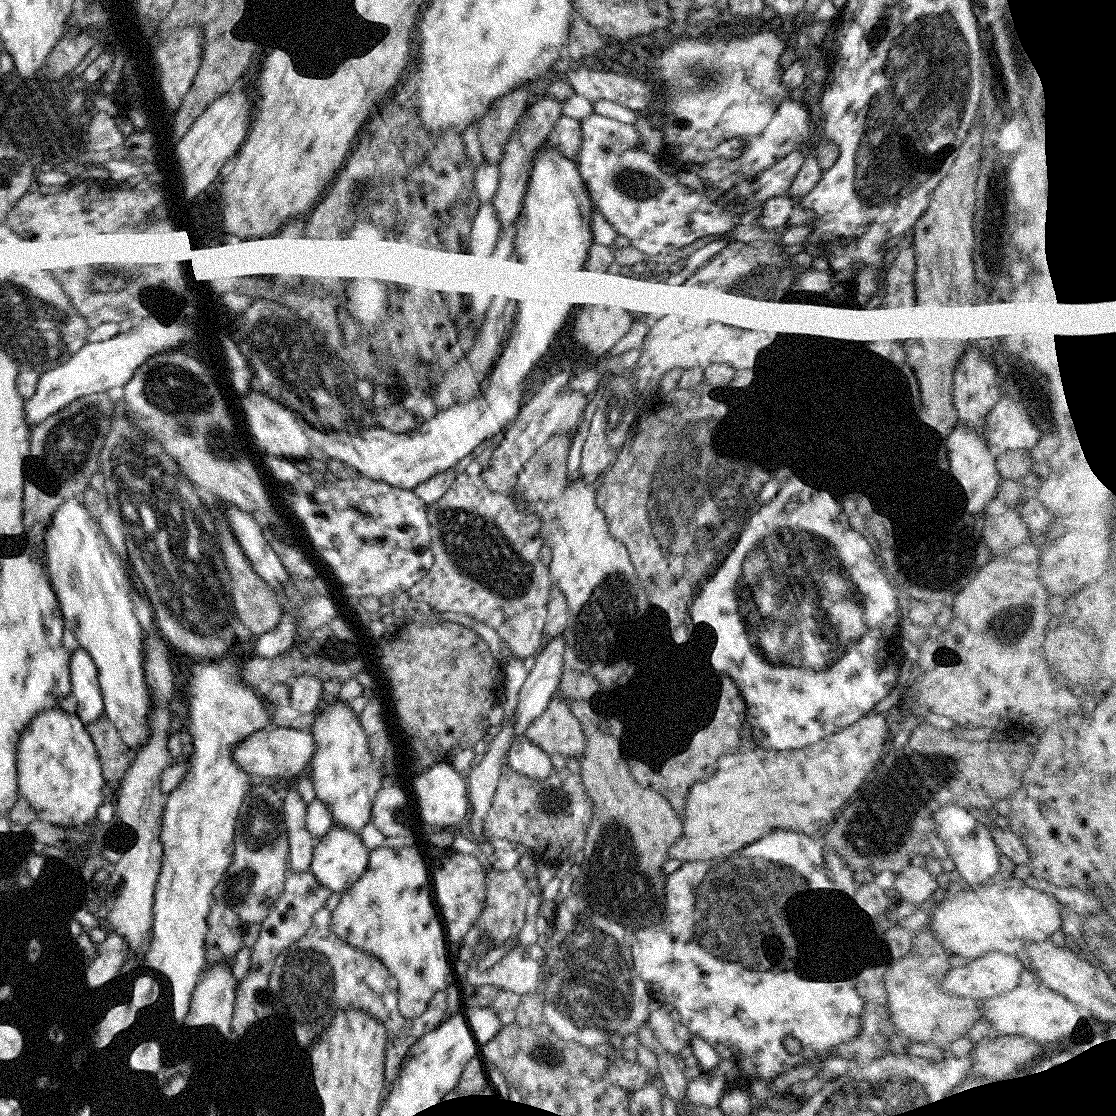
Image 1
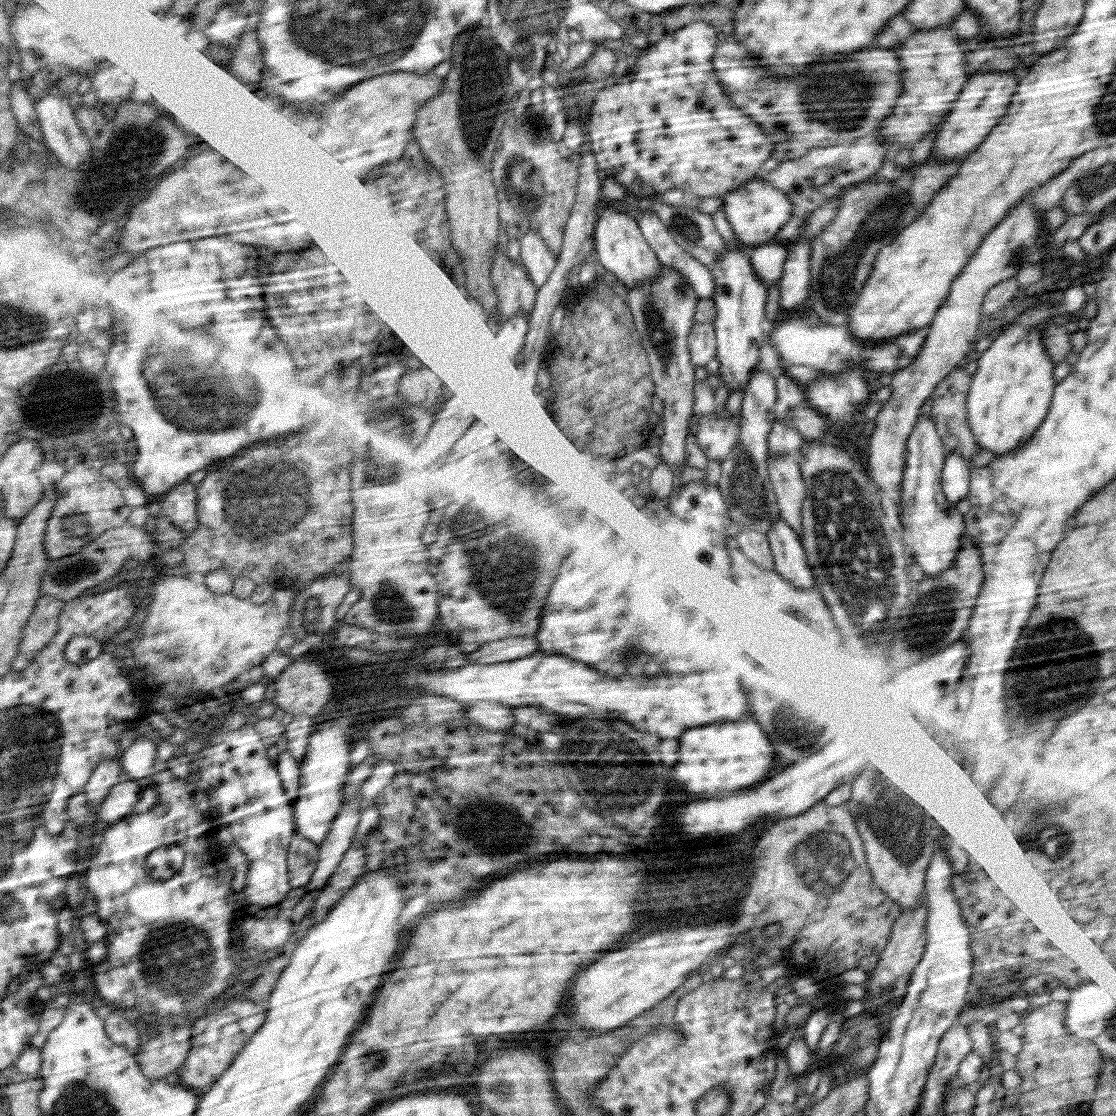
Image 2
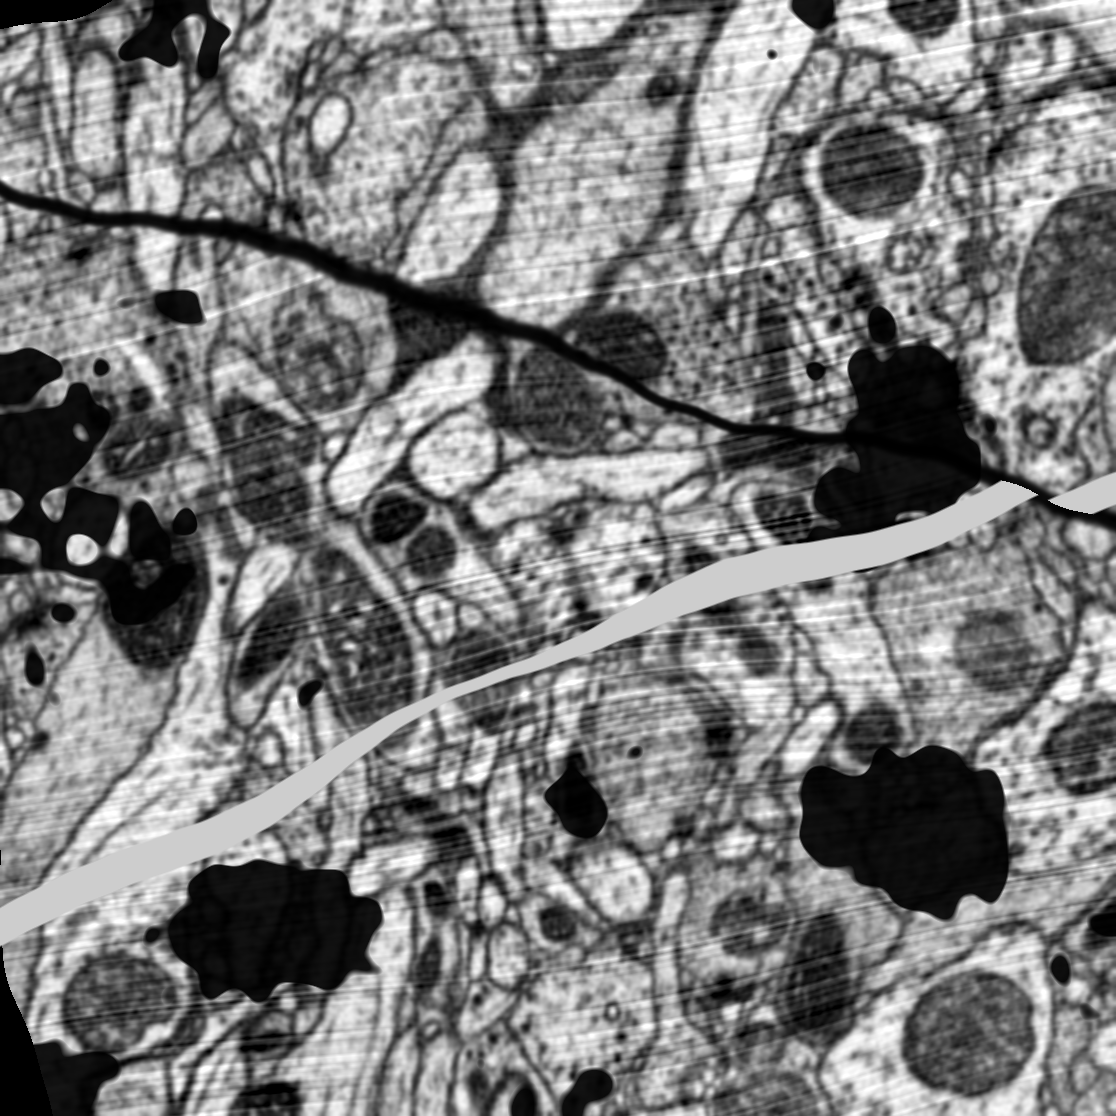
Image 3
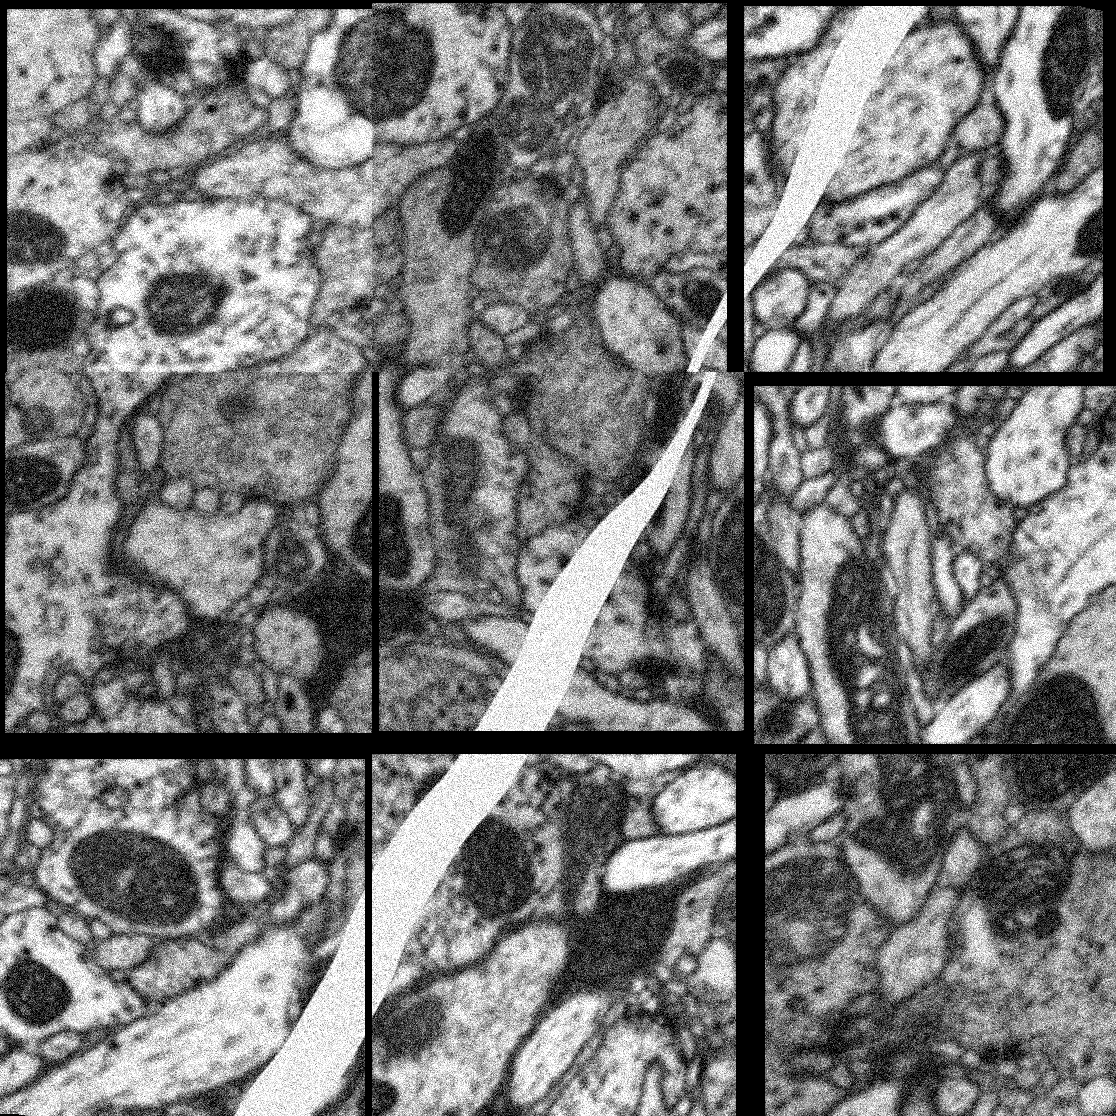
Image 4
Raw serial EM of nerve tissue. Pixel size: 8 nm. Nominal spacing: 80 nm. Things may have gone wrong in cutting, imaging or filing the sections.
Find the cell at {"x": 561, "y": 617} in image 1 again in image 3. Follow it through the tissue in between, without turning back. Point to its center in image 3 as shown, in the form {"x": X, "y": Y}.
{"x": 810, "y": 685}

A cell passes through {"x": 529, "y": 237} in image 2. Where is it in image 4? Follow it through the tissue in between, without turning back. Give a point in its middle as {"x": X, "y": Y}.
{"x": 504, "y": 318}

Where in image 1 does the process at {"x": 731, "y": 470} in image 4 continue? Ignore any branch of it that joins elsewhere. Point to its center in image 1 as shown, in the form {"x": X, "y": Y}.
{"x": 343, "y": 779}

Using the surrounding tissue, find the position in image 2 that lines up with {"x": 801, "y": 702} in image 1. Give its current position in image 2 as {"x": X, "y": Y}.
{"x": 195, "y": 285}

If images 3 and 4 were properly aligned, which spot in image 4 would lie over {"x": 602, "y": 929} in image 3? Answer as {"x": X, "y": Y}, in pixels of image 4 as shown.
{"x": 651, "y": 272}

